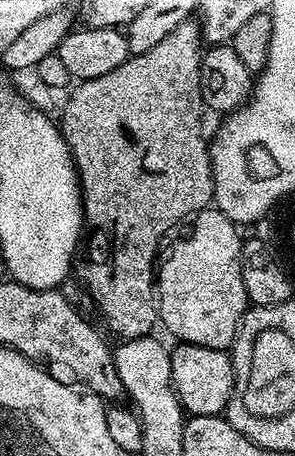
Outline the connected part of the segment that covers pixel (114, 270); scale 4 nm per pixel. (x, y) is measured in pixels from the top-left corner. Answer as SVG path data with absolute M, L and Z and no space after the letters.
M190 19L179 23L179 27L175 27L175 31L170 31L157 46L151 47L151 51L134 53L123 63L119 63L119 67L115 67L115 71L107 71L107 75L99 75L95 79L87 79L74 84L68 94L70 97L66 99L65 106L61 109L59 126L77 166L77 175L81 185L81 210L85 212L85 224L83 226L83 257L85 253L85 262L81 265L81 277L85 280L85 285L89 288L94 303L101 308L101 313L105 316L110 331L118 333L118 338L121 339L150 336L154 332L153 324L155 326L158 324L159 310L155 296L155 266L159 261L157 244L160 243L161 236L168 229L175 228L184 217L186 219L192 218L201 210L208 209L213 205L213 168L209 159L207 133L205 137L204 131L201 130L201 116L206 116L207 113L203 103L203 95L199 91L199 67L201 66L202 52L203 38L200 20Z

